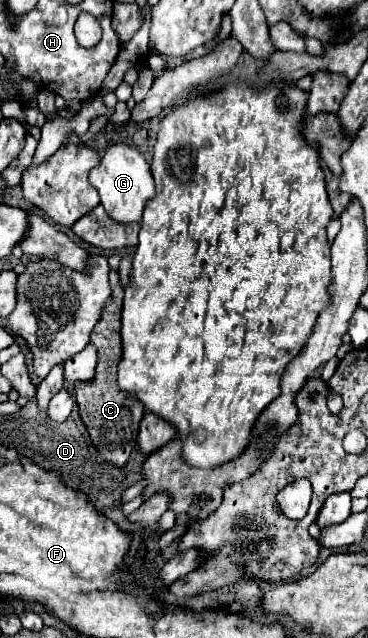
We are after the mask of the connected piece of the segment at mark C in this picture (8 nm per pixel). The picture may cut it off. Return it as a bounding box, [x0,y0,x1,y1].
[76,270,144,466]

